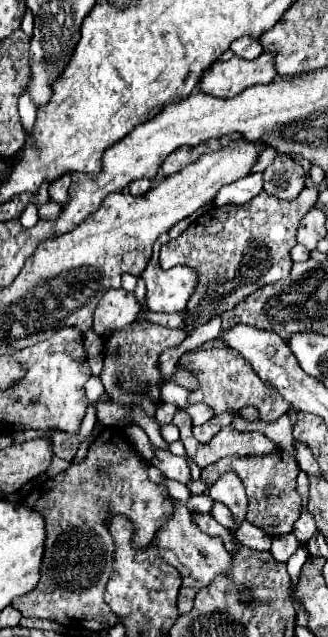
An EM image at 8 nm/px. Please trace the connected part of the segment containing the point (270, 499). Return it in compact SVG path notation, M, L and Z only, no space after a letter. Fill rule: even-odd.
M282 449L268 453L264 457L224 457L202 469L200 479L206 487L212 487L222 473L236 473L248 495L248 515L246 521L268 533L270 537L280 537L292 531L298 515L300 515L300 497L296 493L296 475L300 467L298 463Z

